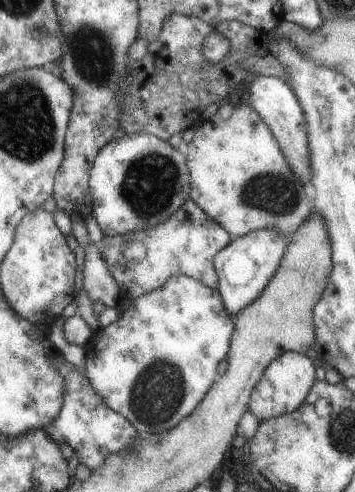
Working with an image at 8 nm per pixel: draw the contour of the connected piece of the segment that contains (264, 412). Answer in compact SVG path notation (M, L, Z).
M284 352L263 371L251 393L248 410L257 416L259 422L293 412L306 399L315 381L315 366L305 353Z

